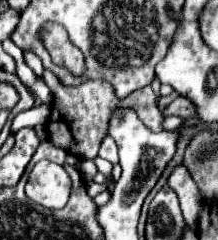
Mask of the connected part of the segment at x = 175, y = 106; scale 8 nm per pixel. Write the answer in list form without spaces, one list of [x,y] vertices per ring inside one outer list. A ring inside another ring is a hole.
[[[177,97],[177,99],[171,101],[161,113],[163,113],[163,117],[177,115],[177,117],[181,117],[181,119],[187,119],[187,117],[191,117],[191,113],[195,113],[195,109],[191,109],[191,103],[185,101],[185,97]]]

